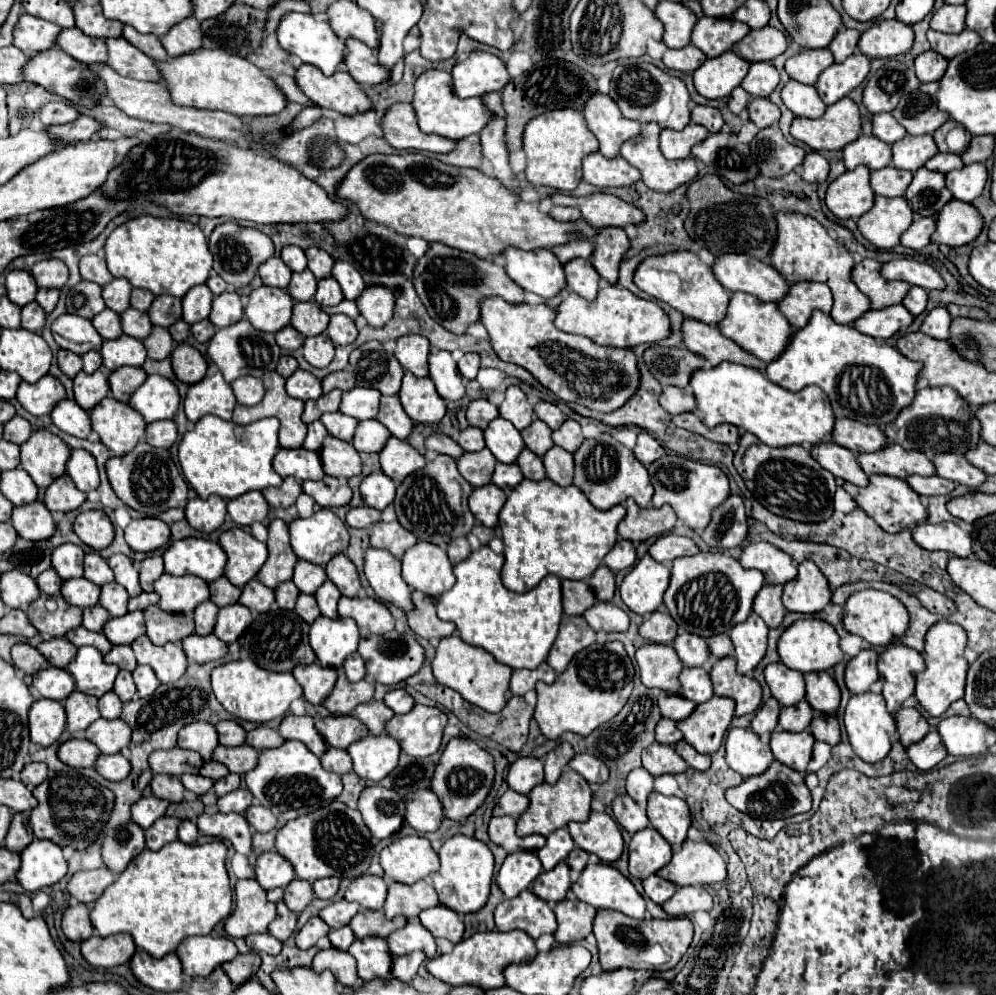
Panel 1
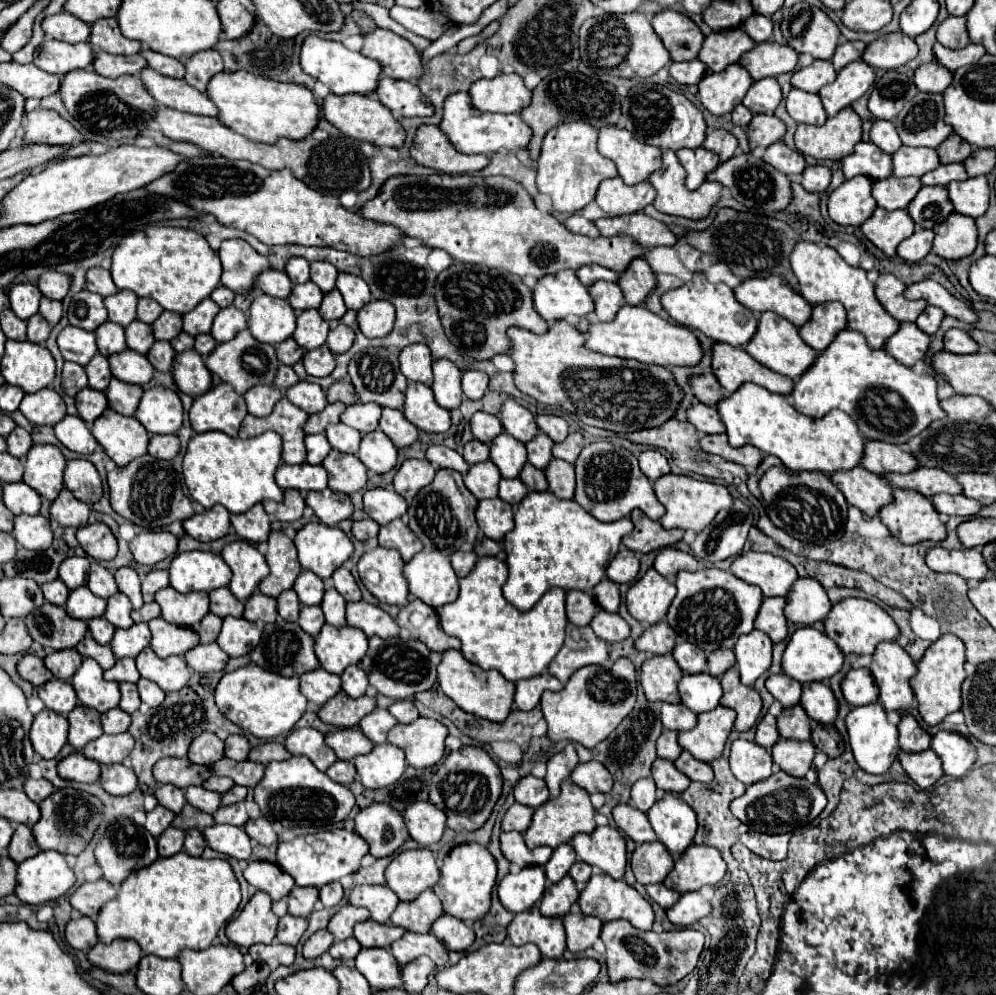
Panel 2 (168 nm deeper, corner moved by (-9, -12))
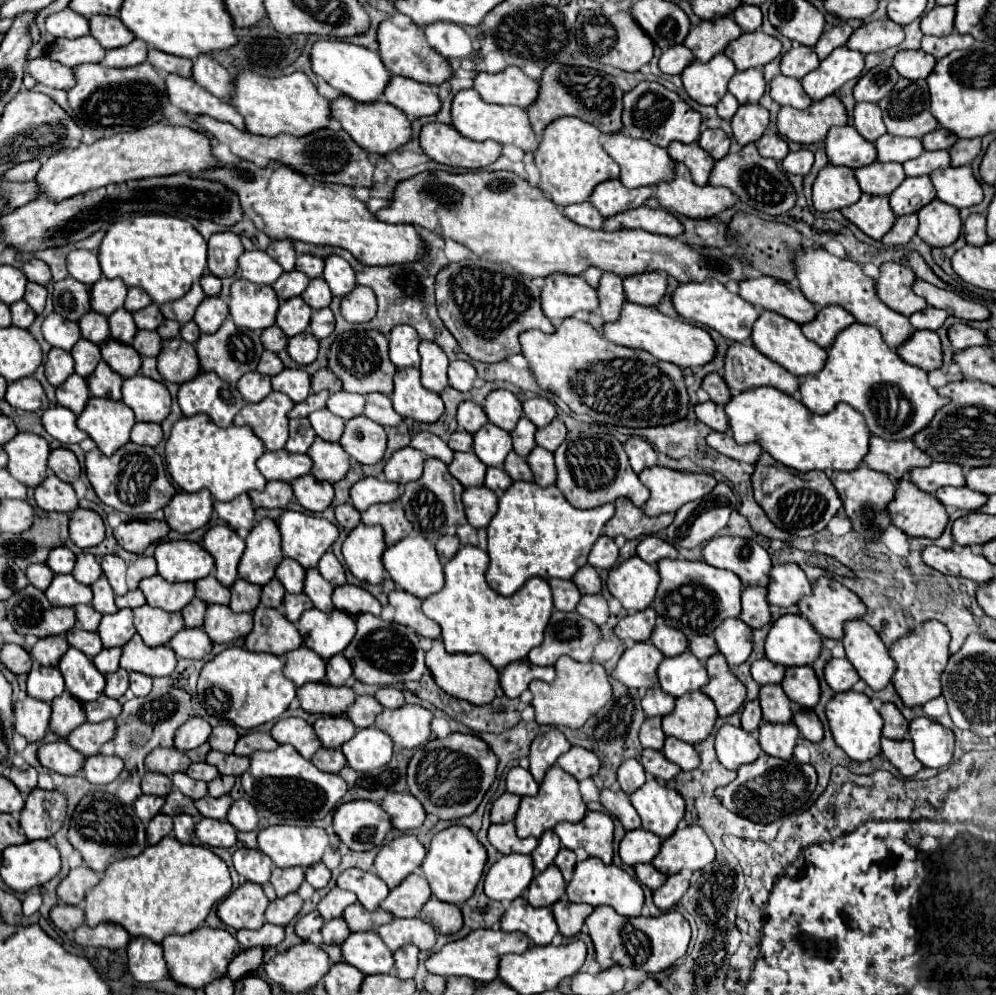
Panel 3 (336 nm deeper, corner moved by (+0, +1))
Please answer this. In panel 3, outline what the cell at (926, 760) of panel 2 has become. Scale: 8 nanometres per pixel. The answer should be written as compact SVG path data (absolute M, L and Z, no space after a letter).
M881 737L881 753L895 769L899 769L903 777L913 777L919 769L923 769L923 765L919 765L919 759L913 755L909 739L893 741Z

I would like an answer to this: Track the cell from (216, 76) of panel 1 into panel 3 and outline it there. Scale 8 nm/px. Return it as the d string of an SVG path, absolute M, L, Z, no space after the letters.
M241 73L235 79L235 97L231 105L245 117L249 133L263 137L277 137L281 133L305 137L313 131L325 129L331 121L331 101L317 93L317 87L305 73L287 77L259 77L257 73Z

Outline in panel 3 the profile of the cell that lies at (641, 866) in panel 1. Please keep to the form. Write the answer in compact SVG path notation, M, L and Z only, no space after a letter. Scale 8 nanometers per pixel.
M635 829L623 837L619 845L619 855L627 865L651 863L651 859L659 853L659 847L661 839L655 833L645 829Z

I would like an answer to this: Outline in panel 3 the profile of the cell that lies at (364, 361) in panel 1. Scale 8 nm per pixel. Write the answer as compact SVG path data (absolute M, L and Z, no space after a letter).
M369 327L369 329L347 331L337 335L327 351L327 369L341 379L345 391L361 393L361 395L367 395L373 391L379 391L383 395L393 393L393 377L397 367L389 359L387 337L377 329Z

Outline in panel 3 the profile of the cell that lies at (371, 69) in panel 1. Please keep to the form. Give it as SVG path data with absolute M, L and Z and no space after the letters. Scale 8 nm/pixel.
M393 77L391 85L387 85L387 93L383 93L383 101L407 113L409 119L429 117L441 111L441 101L431 85L419 85L405 77Z

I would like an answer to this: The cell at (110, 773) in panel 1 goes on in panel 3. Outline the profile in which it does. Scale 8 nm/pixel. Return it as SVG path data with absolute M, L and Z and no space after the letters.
M93 755L85 761L83 773L89 779L89 783L93 785L107 785L111 781L115 781L119 777L119 773L123 771L123 761L119 761L119 757L111 755Z

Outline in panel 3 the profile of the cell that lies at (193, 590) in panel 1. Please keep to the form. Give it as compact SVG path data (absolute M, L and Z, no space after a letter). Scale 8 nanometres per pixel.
M153 575L139 583L147 605L163 611L181 611L195 597L195 583L167 583L163 577Z

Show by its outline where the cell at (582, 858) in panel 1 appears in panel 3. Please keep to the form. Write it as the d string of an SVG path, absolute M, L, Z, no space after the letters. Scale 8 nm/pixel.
M561 849L559 853L557 853L557 857L555 857L555 865L561 869L561 871L571 871L573 867L575 867L575 863L577 863L577 859L575 859L575 853L573 851L569 851L569 849Z

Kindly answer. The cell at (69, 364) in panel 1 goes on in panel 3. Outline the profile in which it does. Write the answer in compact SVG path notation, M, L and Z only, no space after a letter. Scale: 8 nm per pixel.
M51 349L45 363L45 377L47 381L57 387L61 385L69 375L73 375L73 357L69 351L63 349Z

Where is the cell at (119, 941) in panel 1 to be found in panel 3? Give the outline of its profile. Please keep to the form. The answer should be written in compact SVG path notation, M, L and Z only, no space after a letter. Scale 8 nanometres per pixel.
M111 921L99 923L97 927L81 925L75 931L75 943L83 947L107 947L107 949L123 949L131 935L121 927L113 925Z

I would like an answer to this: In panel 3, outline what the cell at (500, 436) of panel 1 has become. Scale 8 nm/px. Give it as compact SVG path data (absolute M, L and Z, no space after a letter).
M485 423L473 435L473 453L487 465L487 467L501 467L507 453L511 451L511 437L507 431L495 427L493 423Z

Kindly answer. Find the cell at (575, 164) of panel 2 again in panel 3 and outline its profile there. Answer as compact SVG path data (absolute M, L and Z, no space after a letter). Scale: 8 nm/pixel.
M561 117L559 121L553 121L543 131L541 145L535 151L535 165L537 165L539 173L541 173L539 189L545 195L549 195L555 205L567 207L567 205L573 205L573 203L583 203L583 201L589 199L589 195L593 193L593 189L599 183L609 181L609 179L619 179L619 165L605 153L601 141L603 141L603 133L595 125L591 125L587 121L579 121L577 117Z

